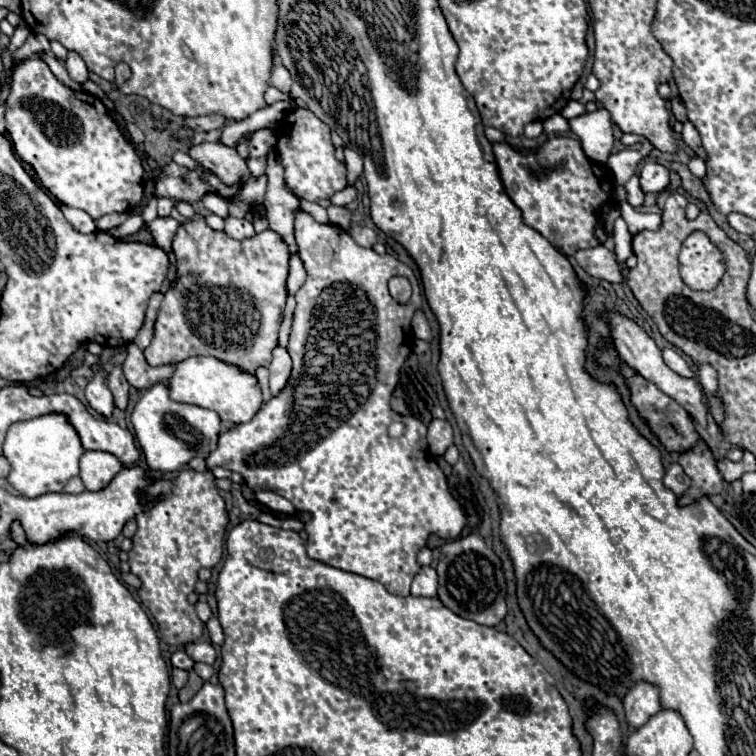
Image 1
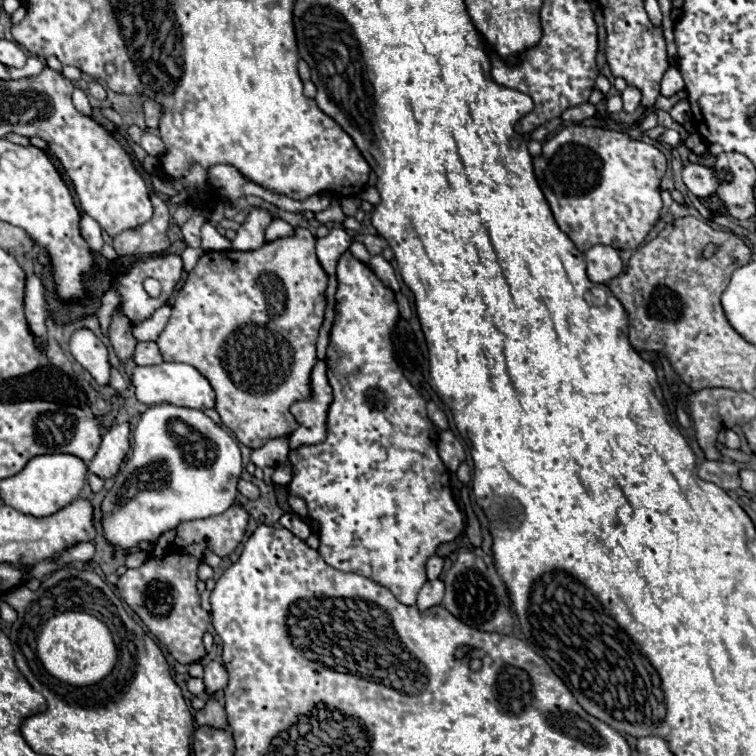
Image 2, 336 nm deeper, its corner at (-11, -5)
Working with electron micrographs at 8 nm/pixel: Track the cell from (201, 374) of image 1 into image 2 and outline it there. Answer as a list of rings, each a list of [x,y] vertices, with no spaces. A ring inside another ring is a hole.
[[[161,363],[153,367],[135,367],[133,385],[135,385],[137,399],[145,405],[171,403],[177,407],[189,407],[201,411],[215,407],[215,391],[211,383],[195,367],[185,363]]]

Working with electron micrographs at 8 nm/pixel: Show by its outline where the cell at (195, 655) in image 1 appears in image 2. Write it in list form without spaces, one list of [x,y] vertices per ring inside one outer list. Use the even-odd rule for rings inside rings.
[[[207,661],[203,681],[205,681],[207,693],[215,693],[219,689],[225,689],[225,685],[227,685],[227,671],[225,671],[225,667],[221,663],[217,663],[217,661]]]

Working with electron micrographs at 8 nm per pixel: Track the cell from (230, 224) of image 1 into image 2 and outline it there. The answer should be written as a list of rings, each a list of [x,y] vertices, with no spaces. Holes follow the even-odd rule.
[[[273,217],[273,221],[265,229],[265,241],[275,241],[285,235],[293,235],[293,227],[287,221],[283,221],[281,217]]]

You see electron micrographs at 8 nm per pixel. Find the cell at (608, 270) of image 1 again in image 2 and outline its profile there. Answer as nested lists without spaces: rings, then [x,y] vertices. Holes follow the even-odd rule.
[[[595,245],[589,251],[585,251],[585,261],[587,261],[587,277],[593,283],[605,285],[623,273],[623,261],[619,257],[619,251],[607,245]]]

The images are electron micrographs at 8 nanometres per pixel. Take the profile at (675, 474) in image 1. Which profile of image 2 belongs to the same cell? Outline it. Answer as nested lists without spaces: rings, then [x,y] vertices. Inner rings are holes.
[[[703,461],[699,467],[699,477],[703,481],[711,481],[721,489],[737,489],[739,487],[739,465],[729,461]]]

